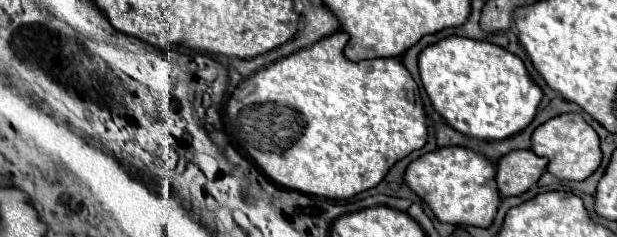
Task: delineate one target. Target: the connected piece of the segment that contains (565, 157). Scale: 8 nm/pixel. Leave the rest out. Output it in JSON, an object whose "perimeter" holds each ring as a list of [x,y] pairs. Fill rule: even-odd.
{"perimeter":[[[563,113],[537,127],[533,133],[533,153],[539,157],[547,157],[547,171],[567,181],[583,181],[601,165],[599,135],[579,113]]]}

